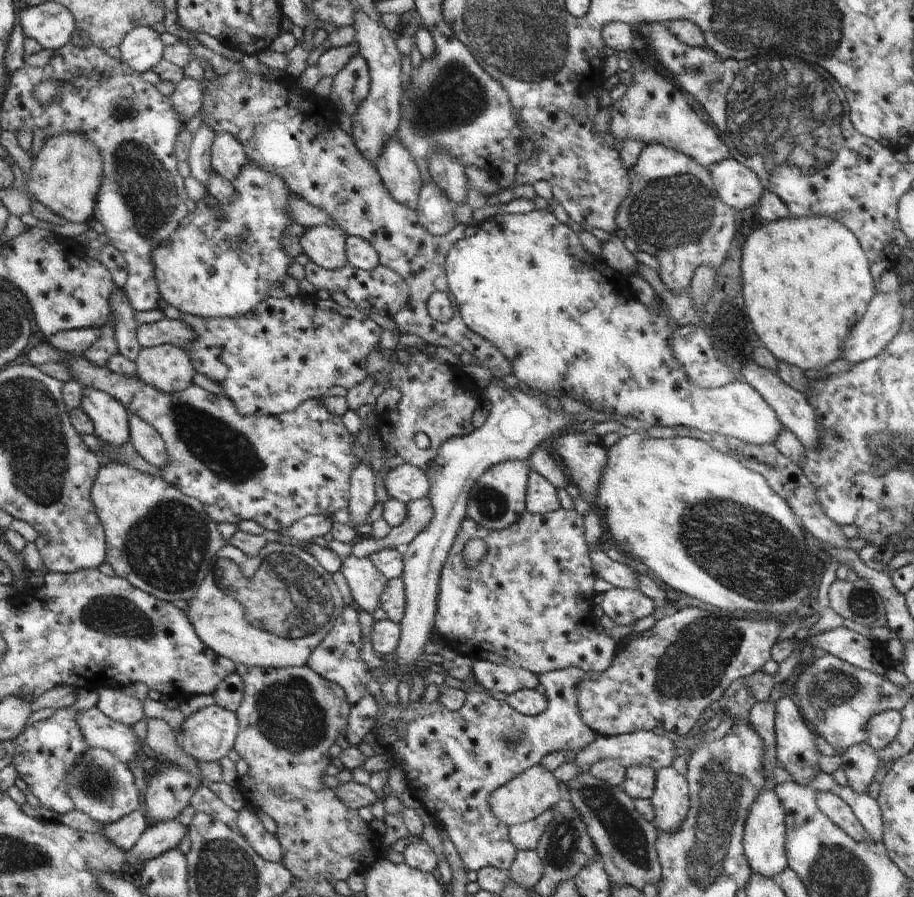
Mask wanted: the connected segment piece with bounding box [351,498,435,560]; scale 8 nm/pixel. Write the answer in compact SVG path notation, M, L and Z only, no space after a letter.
M431 498L409 502L409 516L407 516L407 522L403 522L403 526L393 528L389 532L389 536L383 540L361 536L359 540L355 540L351 544L353 546L351 556L367 560L381 550L395 550L399 546L409 546L409 544L413 544L413 540L419 534L423 534L427 530L427 526L433 520L435 520L435 506L433 506Z

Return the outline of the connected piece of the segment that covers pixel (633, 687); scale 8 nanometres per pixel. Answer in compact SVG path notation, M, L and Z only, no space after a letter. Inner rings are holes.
M681 608L671 616L663 616L653 628L641 632L639 638L627 638L619 644L615 662L611 668L601 672L595 680L587 674L577 684L577 708L583 722L599 736L623 736L633 732L651 732L653 728L663 728L675 734L691 734L699 714L713 702L719 700L727 686L735 680L749 678L761 672L765 660L771 658L771 646L777 642L777 634L783 624L775 618L767 620L747 620L739 616L715 618L707 610Z

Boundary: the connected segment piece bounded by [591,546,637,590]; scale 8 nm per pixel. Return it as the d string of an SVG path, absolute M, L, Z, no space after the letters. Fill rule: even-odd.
M591 546L591 562L599 578L607 580L613 588L619 590L637 590L635 572L627 564L619 564L611 560L605 552L599 550L599 546Z

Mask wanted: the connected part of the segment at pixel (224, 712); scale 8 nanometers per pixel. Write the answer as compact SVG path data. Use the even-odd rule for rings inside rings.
M213 704L193 714L177 738L197 762L221 762L235 748L239 732L239 714Z

